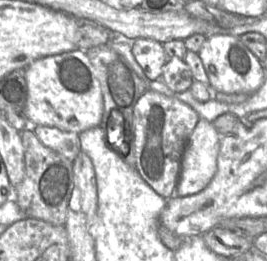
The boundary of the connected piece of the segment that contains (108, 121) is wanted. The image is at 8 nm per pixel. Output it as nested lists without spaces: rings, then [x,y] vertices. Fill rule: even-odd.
[[[107,44],[90,47],[86,53],[100,82],[104,111],[100,126],[105,143],[131,166],[136,166],[134,153],[134,106],[138,99],[149,89],[151,80],[141,78],[128,61]]]

